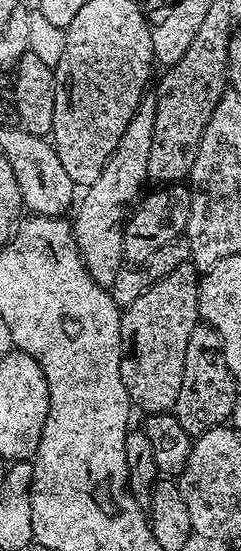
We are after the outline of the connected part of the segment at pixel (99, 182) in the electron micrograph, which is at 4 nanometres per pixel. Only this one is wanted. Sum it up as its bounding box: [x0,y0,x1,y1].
[72,94,157,289]

